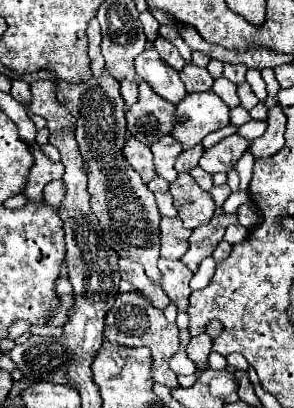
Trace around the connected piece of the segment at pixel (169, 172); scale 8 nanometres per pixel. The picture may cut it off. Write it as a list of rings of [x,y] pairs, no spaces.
[[[164,135],[160,137],[152,147],[154,153],[154,165],[156,165],[156,173],[160,177],[164,177],[168,183],[172,183],[176,179],[176,169],[174,169],[174,161],[176,157],[182,153],[180,143],[172,137],[172,135]]]

